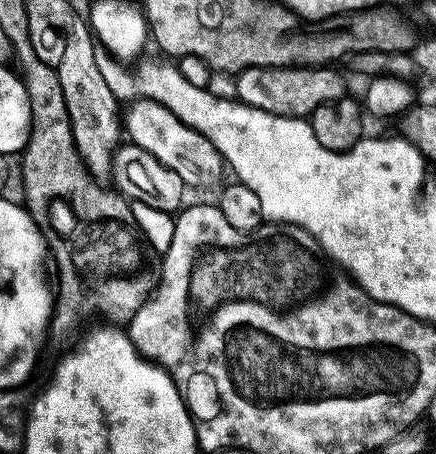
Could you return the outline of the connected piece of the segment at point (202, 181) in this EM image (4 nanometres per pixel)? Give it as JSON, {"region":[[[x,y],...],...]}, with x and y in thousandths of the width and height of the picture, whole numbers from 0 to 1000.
{"region":[[[312,216],[296,233],[294,249],[282,249],[280,282],[300,315],[353,339],[353,348],[399,374],[399,383],[408,383],[433,416],[495,405],[514,388],[518,355],[498,319],[454,286],[422,273],[381,231],[367,231],[358,220]]]}

